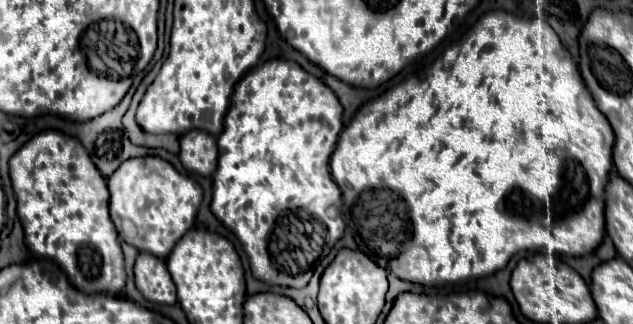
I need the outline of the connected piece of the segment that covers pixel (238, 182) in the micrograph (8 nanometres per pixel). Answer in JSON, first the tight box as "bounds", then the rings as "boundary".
{"bounds":[212,59,346,289],"boundary":[[[272,59],[266,61],[258,67],[254,67],[246,77],[242,77],[242,81],[238,81],[234,95],[232,95],[232,103],[230,109],[224,117],[224,131],[218,137],[218,169],[214,173],[214,197],[212,197],[212,213],[238,237],[238,241],[242,243],[248,259],[250,259],[250,269],[252,275],[264,283],[272,283],[272,285],[282,285],[282,287],[294,287],[294,289],[302,289],[308,285],[316,263],[320,261],[320,257],[324,255],[326,249],[332,249],[336,245],[338,239],[342,239],[344,235],[344,227],[346,223],[340,217],[340,207],[342,207],[342,199],[340,199],[340,189],[334,183],[332,175],[330,175],[330,155],[336,147],[338,135],[342,131],[342,105],[336,99],[336,95],[332,93],[330,87],[326,87],[320,79],[316,79],[314,75],[306,73],[298,63],[294,61],[282,61],[282,59]]]}

